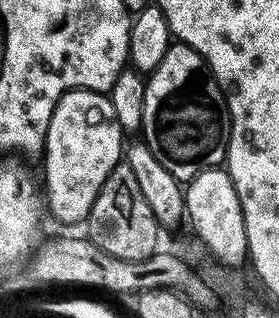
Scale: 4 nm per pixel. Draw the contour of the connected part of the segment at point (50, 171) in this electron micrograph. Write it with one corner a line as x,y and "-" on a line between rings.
67,91
60,98
54,113
50,117
50,125
46,133
46,141
42,152
44,159
44,187
48,190
46,207
60,223
83,224
88,218
90,209
106,181
110,177
116,164
122,159
122,130
118,117
115,115
114,105
107,94
99,91

